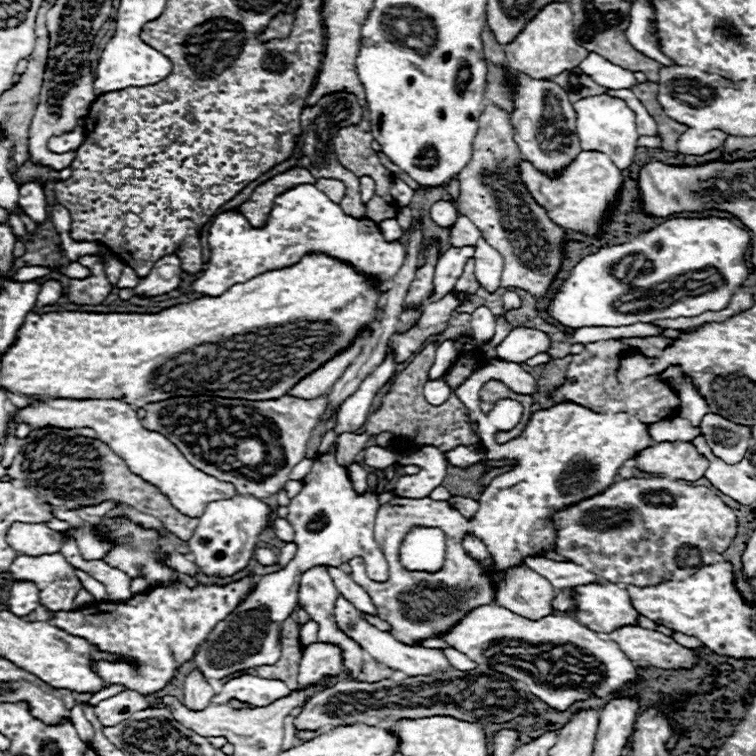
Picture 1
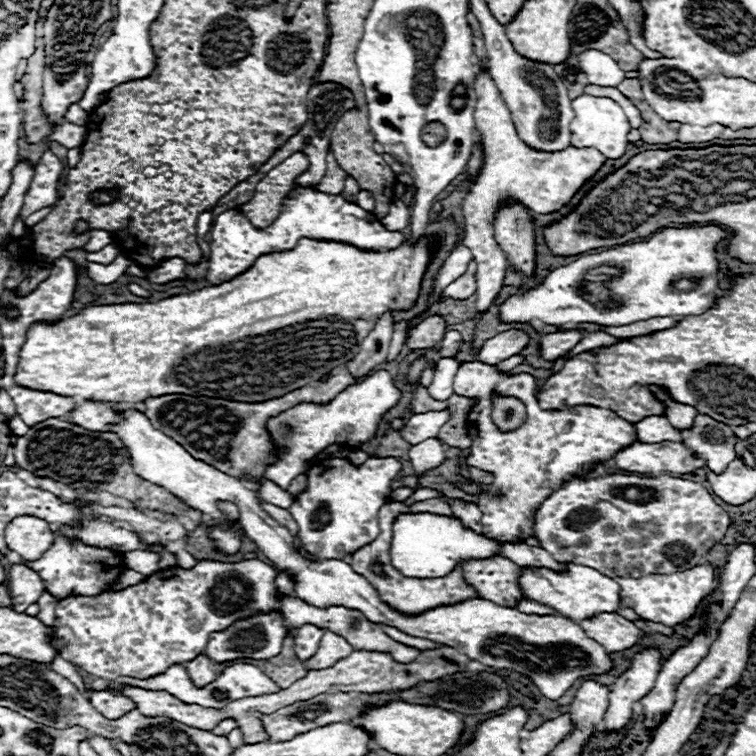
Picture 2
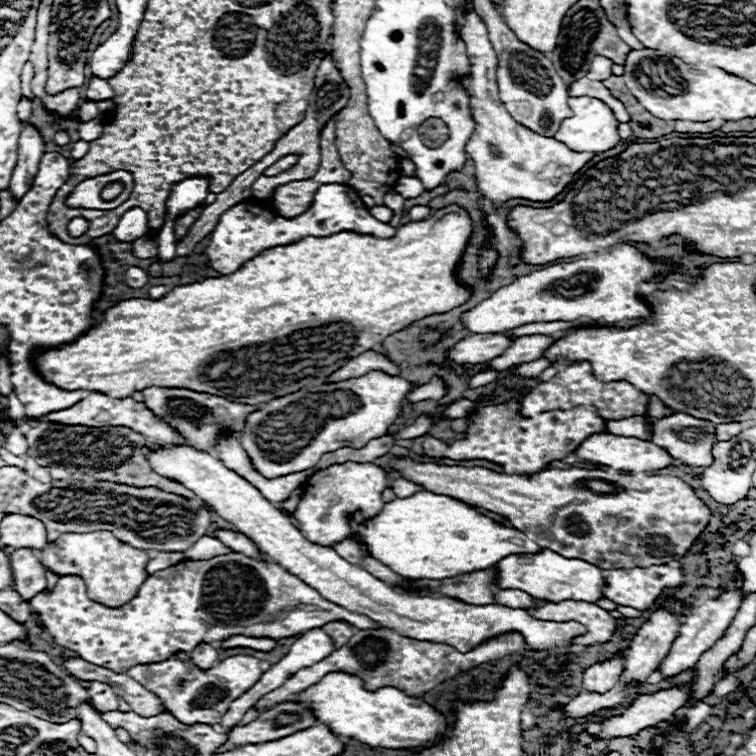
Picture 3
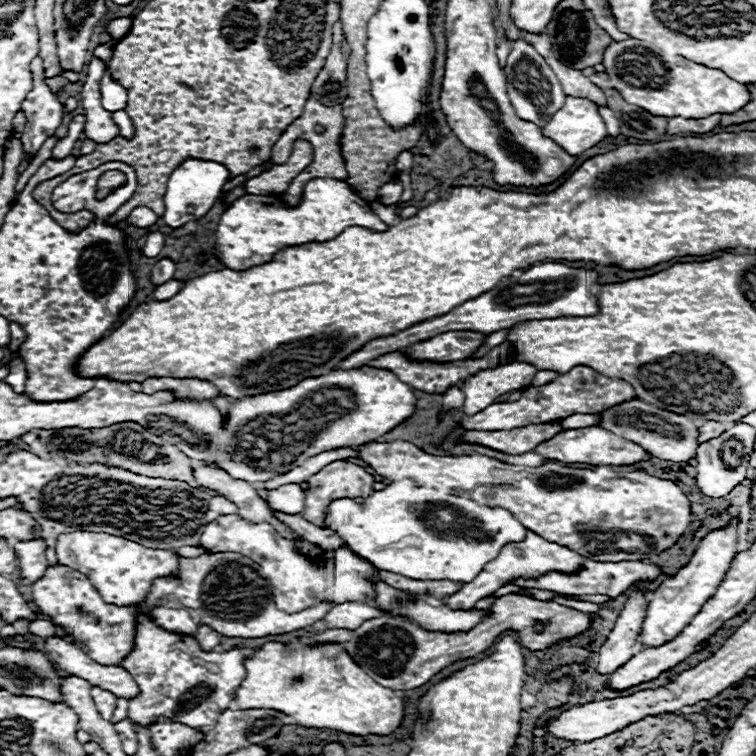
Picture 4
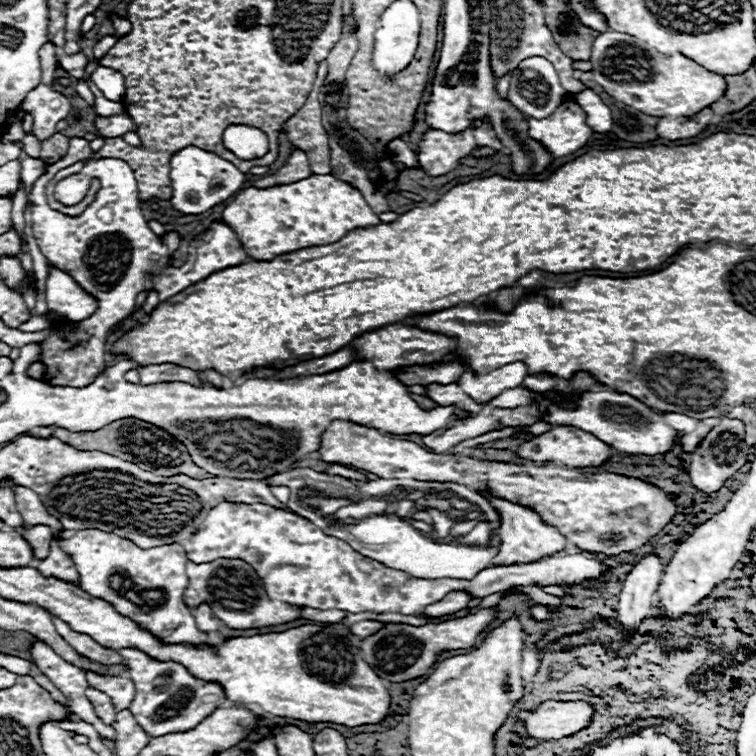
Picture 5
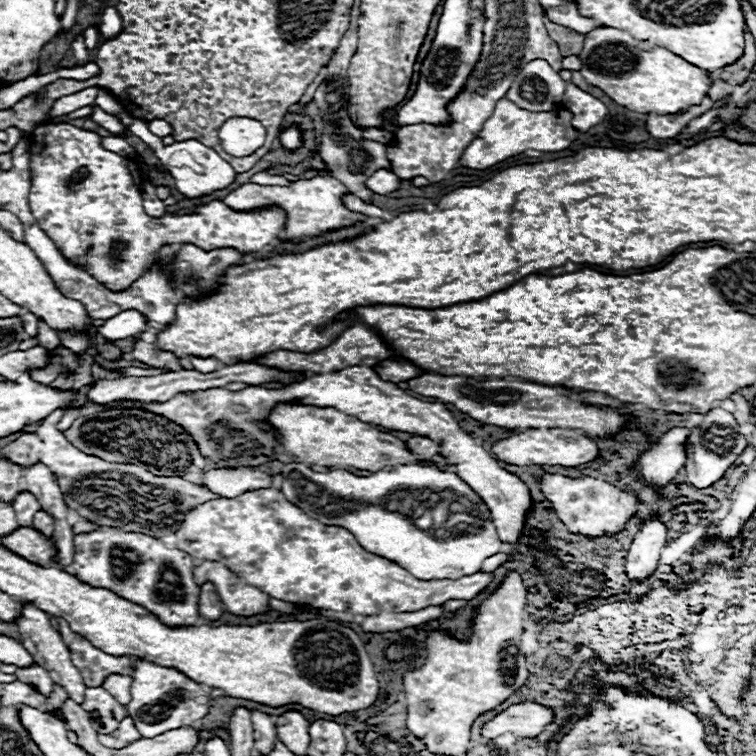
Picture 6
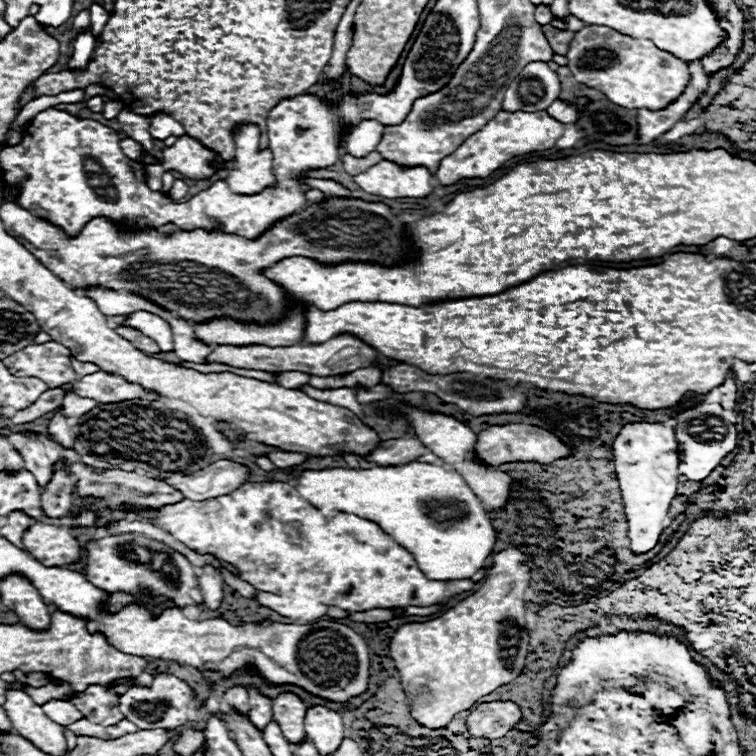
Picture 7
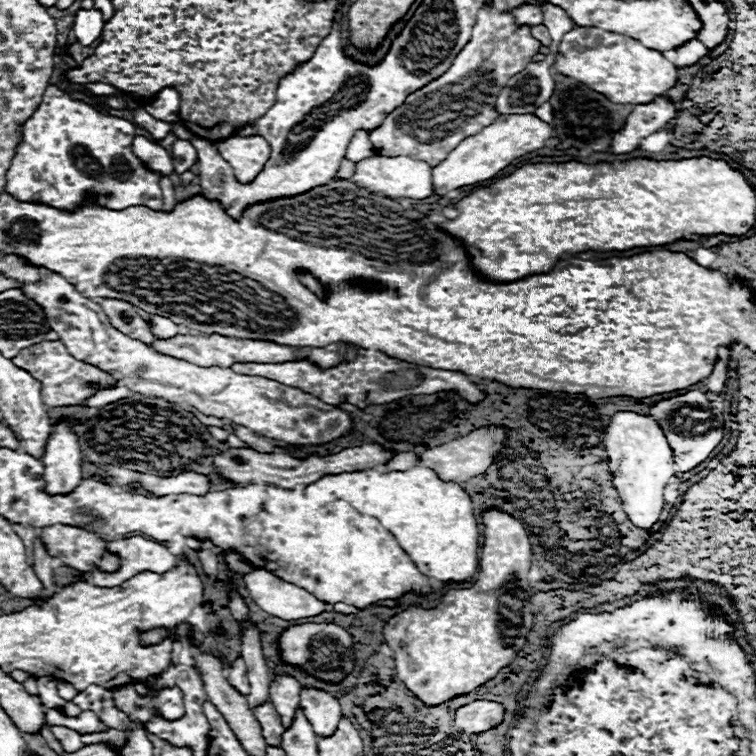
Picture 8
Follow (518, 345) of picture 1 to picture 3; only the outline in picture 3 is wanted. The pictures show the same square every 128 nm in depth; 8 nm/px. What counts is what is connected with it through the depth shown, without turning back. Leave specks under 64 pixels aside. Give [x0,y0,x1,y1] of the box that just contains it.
[450,334,510,364]

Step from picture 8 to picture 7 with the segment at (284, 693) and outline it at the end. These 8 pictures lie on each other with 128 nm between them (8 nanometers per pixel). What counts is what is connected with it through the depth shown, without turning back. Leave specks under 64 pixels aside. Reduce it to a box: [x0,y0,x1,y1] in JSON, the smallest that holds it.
[272,692,306,744]

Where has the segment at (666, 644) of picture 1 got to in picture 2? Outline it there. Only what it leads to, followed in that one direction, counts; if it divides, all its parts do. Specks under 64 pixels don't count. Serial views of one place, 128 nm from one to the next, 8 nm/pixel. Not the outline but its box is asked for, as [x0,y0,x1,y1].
[580,614,646,652]

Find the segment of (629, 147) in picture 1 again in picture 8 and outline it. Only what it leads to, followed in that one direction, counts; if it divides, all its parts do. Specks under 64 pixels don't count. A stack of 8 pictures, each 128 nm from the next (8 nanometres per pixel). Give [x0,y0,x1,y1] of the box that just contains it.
[432,114,554,196]

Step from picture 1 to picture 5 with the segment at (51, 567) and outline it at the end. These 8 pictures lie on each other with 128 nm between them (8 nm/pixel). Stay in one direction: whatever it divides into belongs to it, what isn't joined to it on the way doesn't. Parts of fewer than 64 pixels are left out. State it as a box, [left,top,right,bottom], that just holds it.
[60,530,226,736]

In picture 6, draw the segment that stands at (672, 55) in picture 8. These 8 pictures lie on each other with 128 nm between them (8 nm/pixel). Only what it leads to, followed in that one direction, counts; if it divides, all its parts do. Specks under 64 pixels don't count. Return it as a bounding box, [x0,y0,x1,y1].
[646,96,712,138]

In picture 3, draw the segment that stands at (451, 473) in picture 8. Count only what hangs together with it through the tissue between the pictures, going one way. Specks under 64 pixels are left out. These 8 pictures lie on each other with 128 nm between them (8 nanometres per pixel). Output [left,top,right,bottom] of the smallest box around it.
[576,434,676,472]

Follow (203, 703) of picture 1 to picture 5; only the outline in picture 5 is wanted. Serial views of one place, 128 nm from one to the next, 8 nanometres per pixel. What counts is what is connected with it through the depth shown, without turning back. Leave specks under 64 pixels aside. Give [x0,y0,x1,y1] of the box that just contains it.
[194,604,222,632]

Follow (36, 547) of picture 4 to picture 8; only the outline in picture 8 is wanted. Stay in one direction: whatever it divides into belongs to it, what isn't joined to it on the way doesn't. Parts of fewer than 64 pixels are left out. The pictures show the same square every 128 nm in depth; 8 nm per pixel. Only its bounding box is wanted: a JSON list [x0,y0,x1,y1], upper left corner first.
[44,420,82,496]

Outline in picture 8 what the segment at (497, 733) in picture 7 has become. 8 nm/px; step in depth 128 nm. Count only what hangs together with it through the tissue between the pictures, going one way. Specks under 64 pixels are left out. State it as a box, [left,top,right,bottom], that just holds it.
[454,700,504,734]

